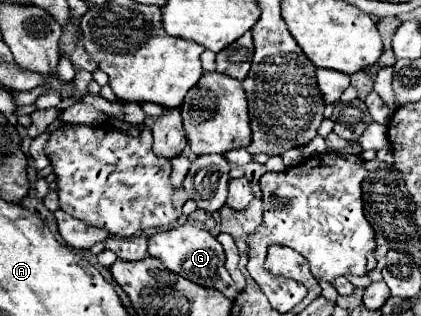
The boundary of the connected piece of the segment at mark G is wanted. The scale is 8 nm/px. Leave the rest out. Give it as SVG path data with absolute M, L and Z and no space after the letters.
M180 225L174 229L166 229L166 231L158 231L148 239L148 253L156 259L160 259L170 271L192 279L194 283L202 285L202 287L210 287L220 291L222 295L226 295L228 299L236 297L236 285L230 277L230 273L224 267L224 251L222 245L216 241L216 237L196 225Z

